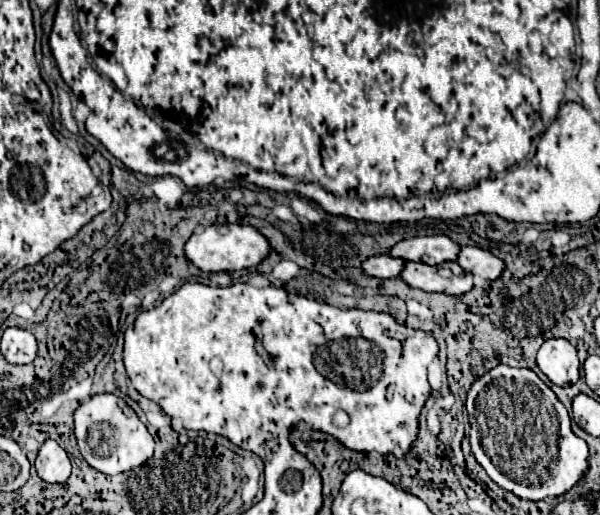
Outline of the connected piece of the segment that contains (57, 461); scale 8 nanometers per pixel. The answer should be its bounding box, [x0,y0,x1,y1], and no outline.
[35,440,71,482]

